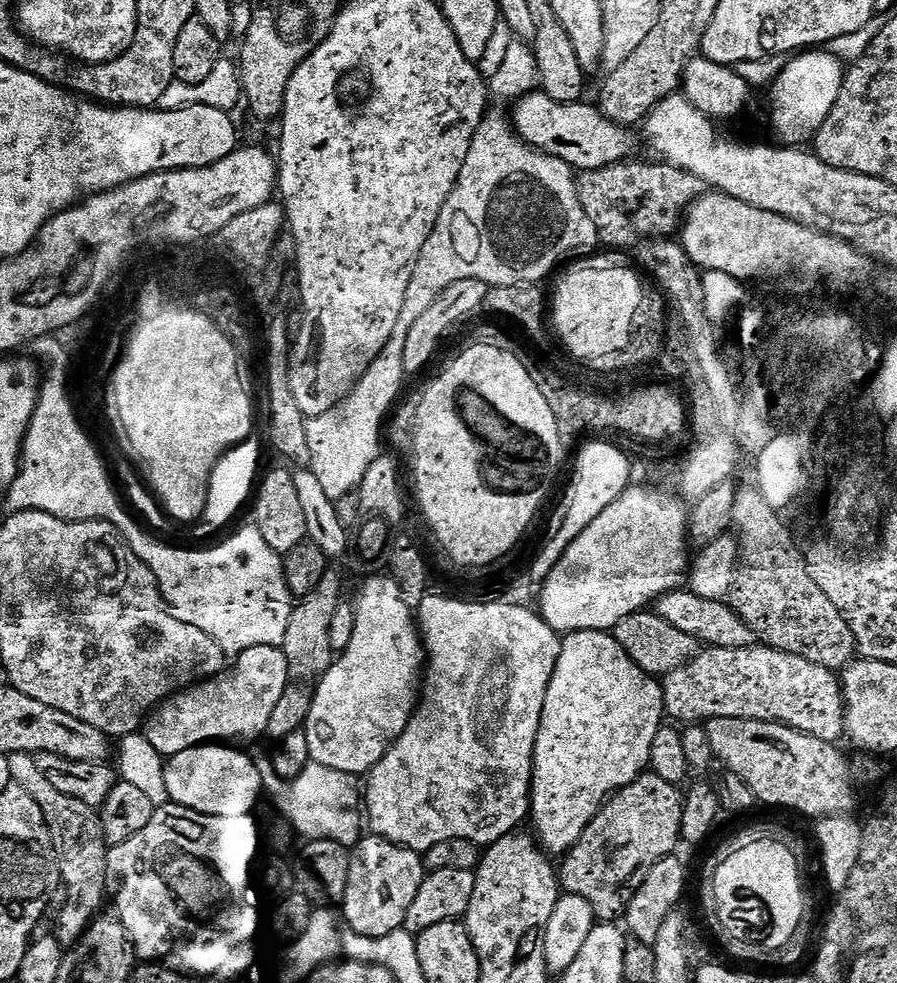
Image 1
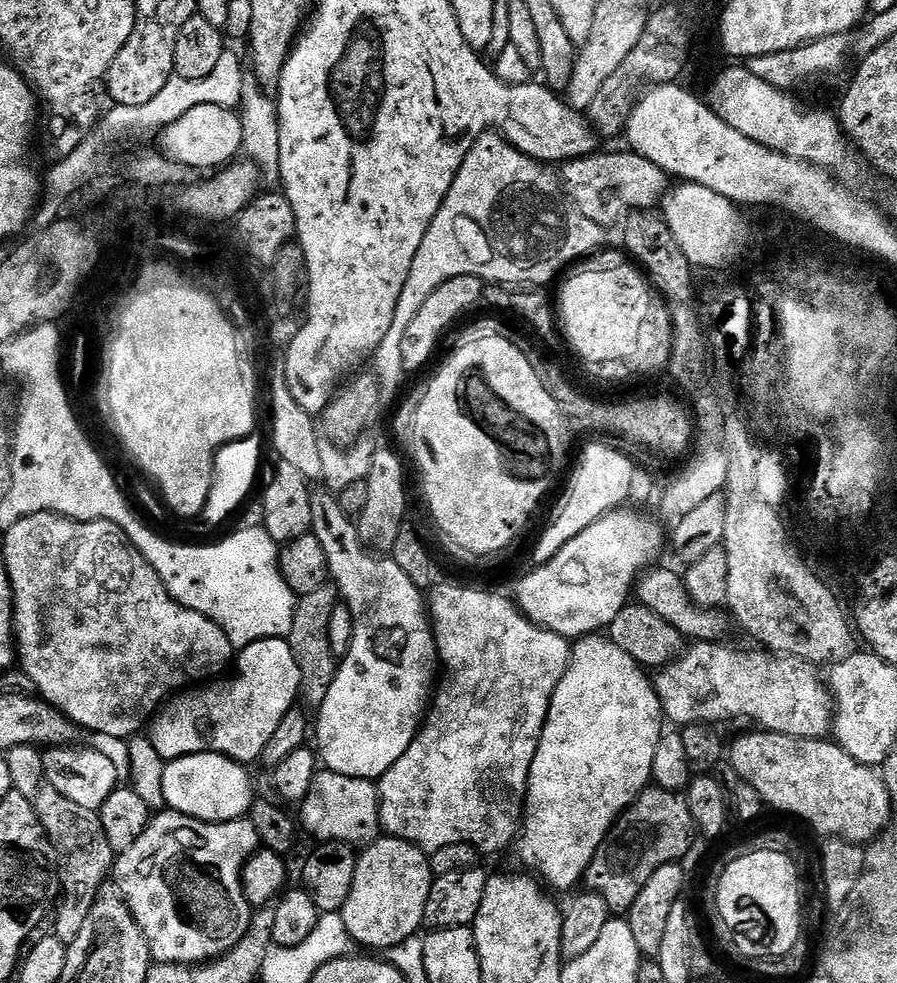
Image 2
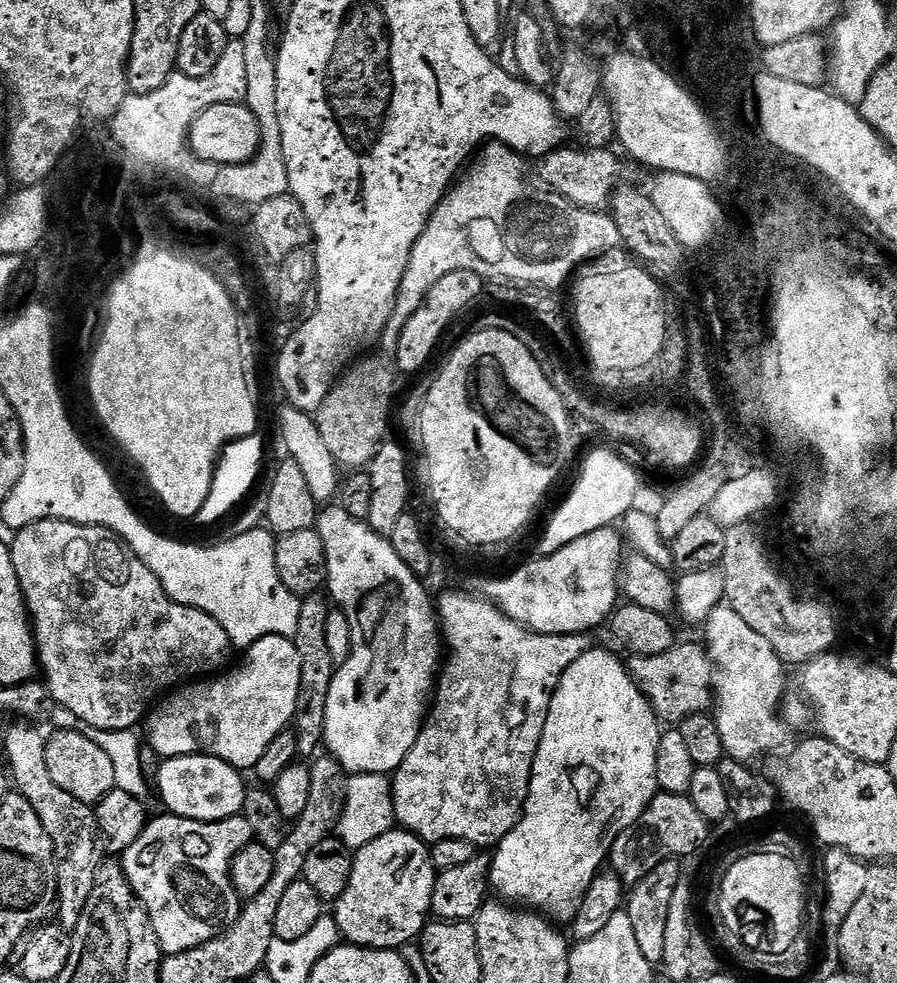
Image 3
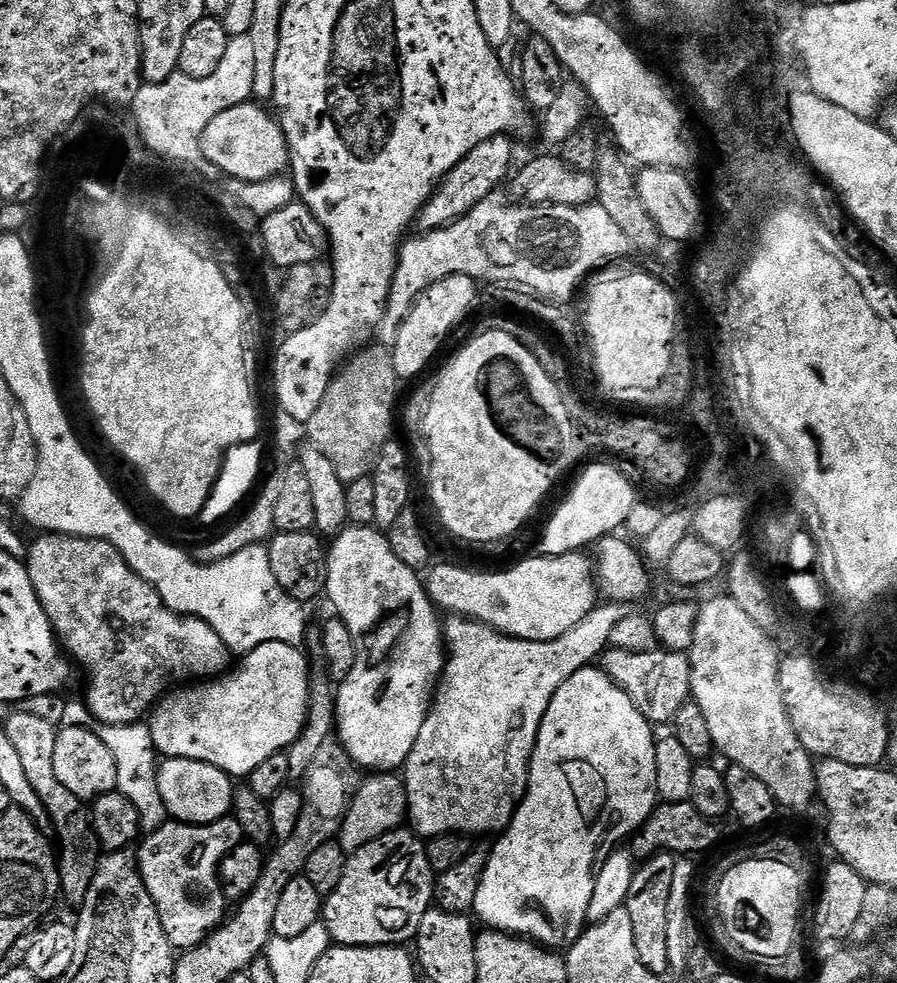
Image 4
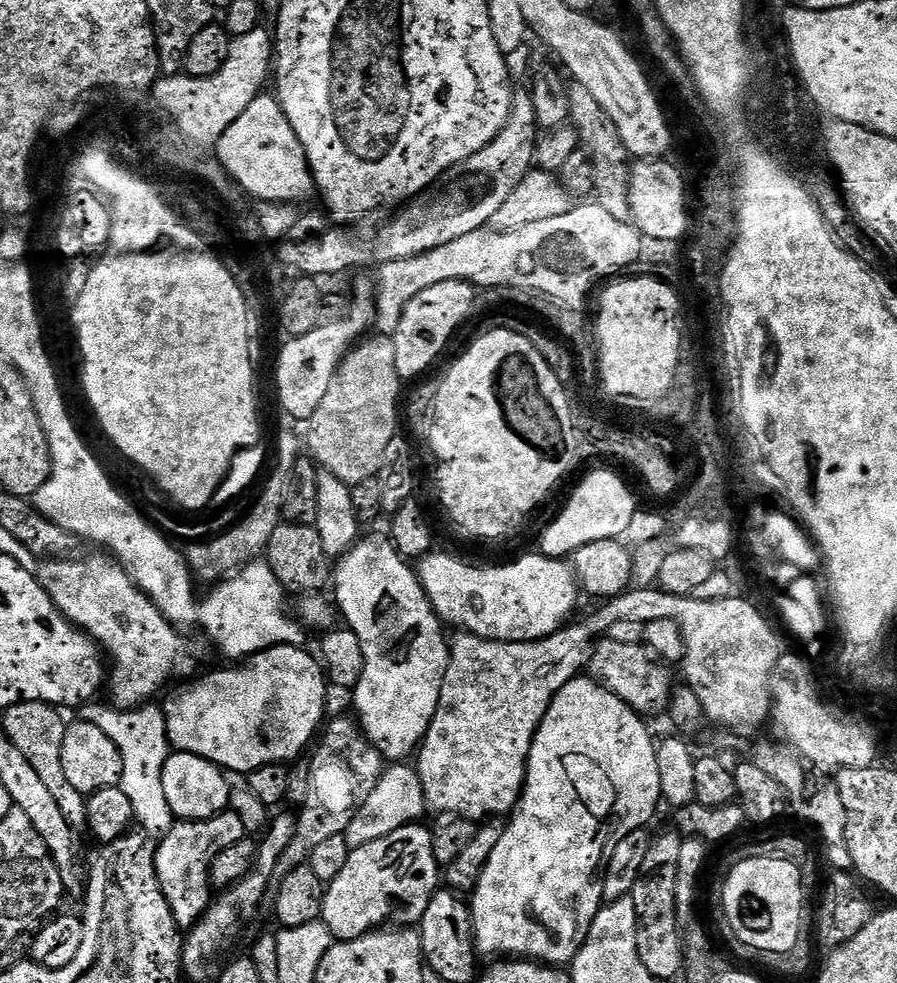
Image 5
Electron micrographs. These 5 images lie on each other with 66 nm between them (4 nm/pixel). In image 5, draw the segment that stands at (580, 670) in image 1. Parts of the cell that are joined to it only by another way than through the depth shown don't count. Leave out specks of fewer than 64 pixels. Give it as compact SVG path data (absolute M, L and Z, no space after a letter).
M584 674L577 676L566 686L562 686L560 693L552 699L552 704L532 740L532 749L528 755L528 773L524 775L524 791L520 793L520 800L507 821L509 824L506 824L498 846L494 846L494 854L490 854L490 862L486 862L482 870L482 878L478 882L476 891L470 896L472 934L476 942L476 951L481 957L527 958L549 966L571 965L573 958L576 957L578 950L590 934L590 926L594 918L605 903L602 888L600 886L592 888L592 879L595 878L600 863L602 863L602 868L610 849L617 841L626 838L632 831L638 831L650 825L648 823L651 822L656 807L662 804L658 782L658 758L656 757L657 741L652 740L644 724L647 724L645 717L633 710L626 702L622 702L622 698L615 696L611 690L604 688Z

